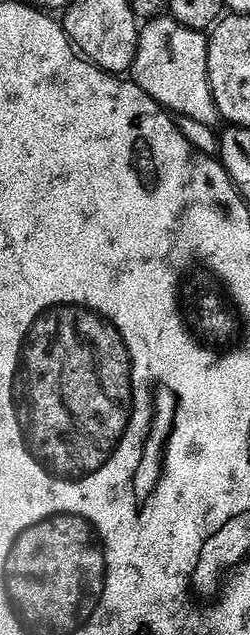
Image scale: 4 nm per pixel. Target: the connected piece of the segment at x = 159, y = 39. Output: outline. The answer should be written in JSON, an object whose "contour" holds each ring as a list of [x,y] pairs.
{"contour":[[[152,18],[145,24],[148,25],[145,28],[143,25],[138,32],[131,79],[169,113],[185,116],[196,124],[214,123],[218,113],[208,81],[208,36],[171,18]]]}

